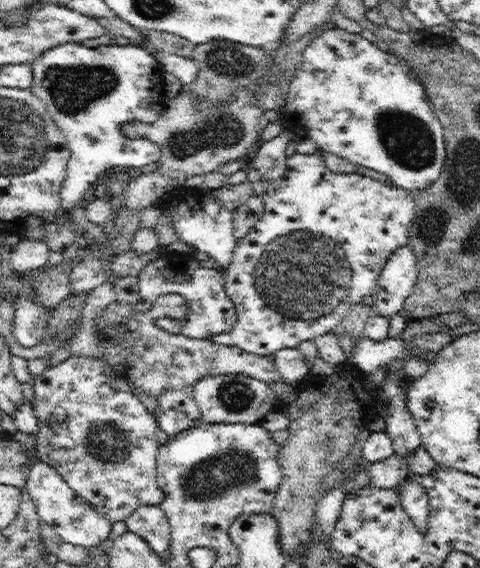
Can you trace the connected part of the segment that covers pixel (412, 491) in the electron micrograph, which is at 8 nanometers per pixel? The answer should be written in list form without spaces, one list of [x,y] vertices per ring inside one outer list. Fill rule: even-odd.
[[[409,474],[407,479],[403,479],[403,483],[398,486],[398,491],[401,494],[401,506],[407,512],[411,522],[424,533],[430,517],[428,491],[425,491],[419,483],[410,478],[413,478],[413,474]]]

